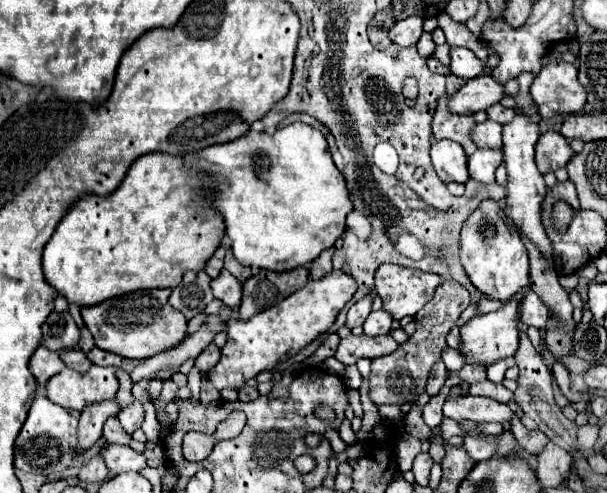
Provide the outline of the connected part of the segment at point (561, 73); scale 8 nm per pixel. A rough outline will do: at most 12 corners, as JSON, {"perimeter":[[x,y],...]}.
{"perimeter":[[550,61],[528,93],[542,119],[578,113],[578,69]]}

